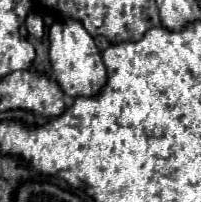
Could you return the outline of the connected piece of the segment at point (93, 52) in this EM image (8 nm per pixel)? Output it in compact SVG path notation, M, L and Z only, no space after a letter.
M63 19L59 23L53 23L49 31L49 41L51 41L49 59L53 67L53 79L59 83L63 93L73 99L99 95L103 85L107 83L107 69L103 65L101 53L93 37L83 29L83 25L73 19Z

